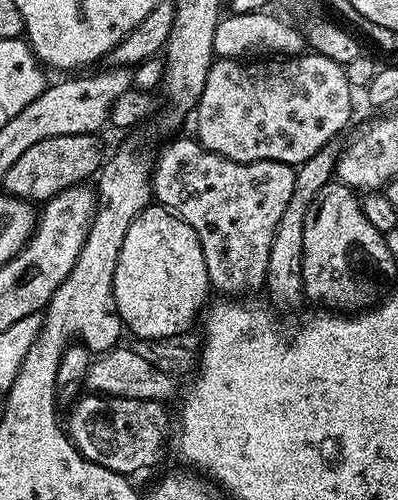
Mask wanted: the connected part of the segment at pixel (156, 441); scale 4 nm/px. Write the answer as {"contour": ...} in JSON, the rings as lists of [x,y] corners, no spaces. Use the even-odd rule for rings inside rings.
{"contour":[[[84,394],[71,405],[66,420],[66,436],[78,451],[88,460],[92,460],[104,470],[114,470],[118,474],[131,477],[139,468],[152,468],[160,460],[160,447],[164,439],[169,439],[168,412],[159,400],[131,400],[117,396]]]}

